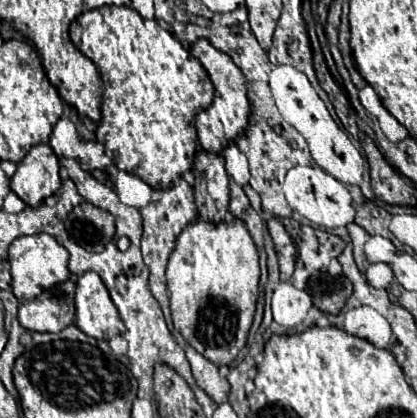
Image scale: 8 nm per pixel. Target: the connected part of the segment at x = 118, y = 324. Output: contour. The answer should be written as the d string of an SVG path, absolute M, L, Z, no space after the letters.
M85 272L77 280L75 308L77 328L91 338L111 340L125 332L123 320L119 318L119 312L115 310L115 304L97 272Z

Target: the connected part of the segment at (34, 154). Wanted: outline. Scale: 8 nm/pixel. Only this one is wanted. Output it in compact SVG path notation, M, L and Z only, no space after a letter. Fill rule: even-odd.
M49 144L33 146L17 164L17 172L11 178L11 190L29 206L39 206L47 196L57 194L59 188L59 158Z

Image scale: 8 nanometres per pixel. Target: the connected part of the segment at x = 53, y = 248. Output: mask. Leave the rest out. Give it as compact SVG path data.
M35 234L35 236L19 236L9 246L9 264L11 264L11 288L13 294L25 302L39 296L43 290L65 282L69 278L67 270L69 252L49 234Z

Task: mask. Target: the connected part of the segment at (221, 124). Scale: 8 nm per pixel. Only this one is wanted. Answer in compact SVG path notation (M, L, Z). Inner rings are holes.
M199 40L195 46L191 46L191 54L201 62L201 66L207 70L213 86L215 86L215 98L213 104L197 116L195 128L199 134L199 144L205 152L221 154L223 148L227 148L231 142L237 140L237 136L245 134L249 128L249 114L251 106L247 100L247 88L245 88L245 78L243 72L233 64L227 54L215 50L207 40Z

